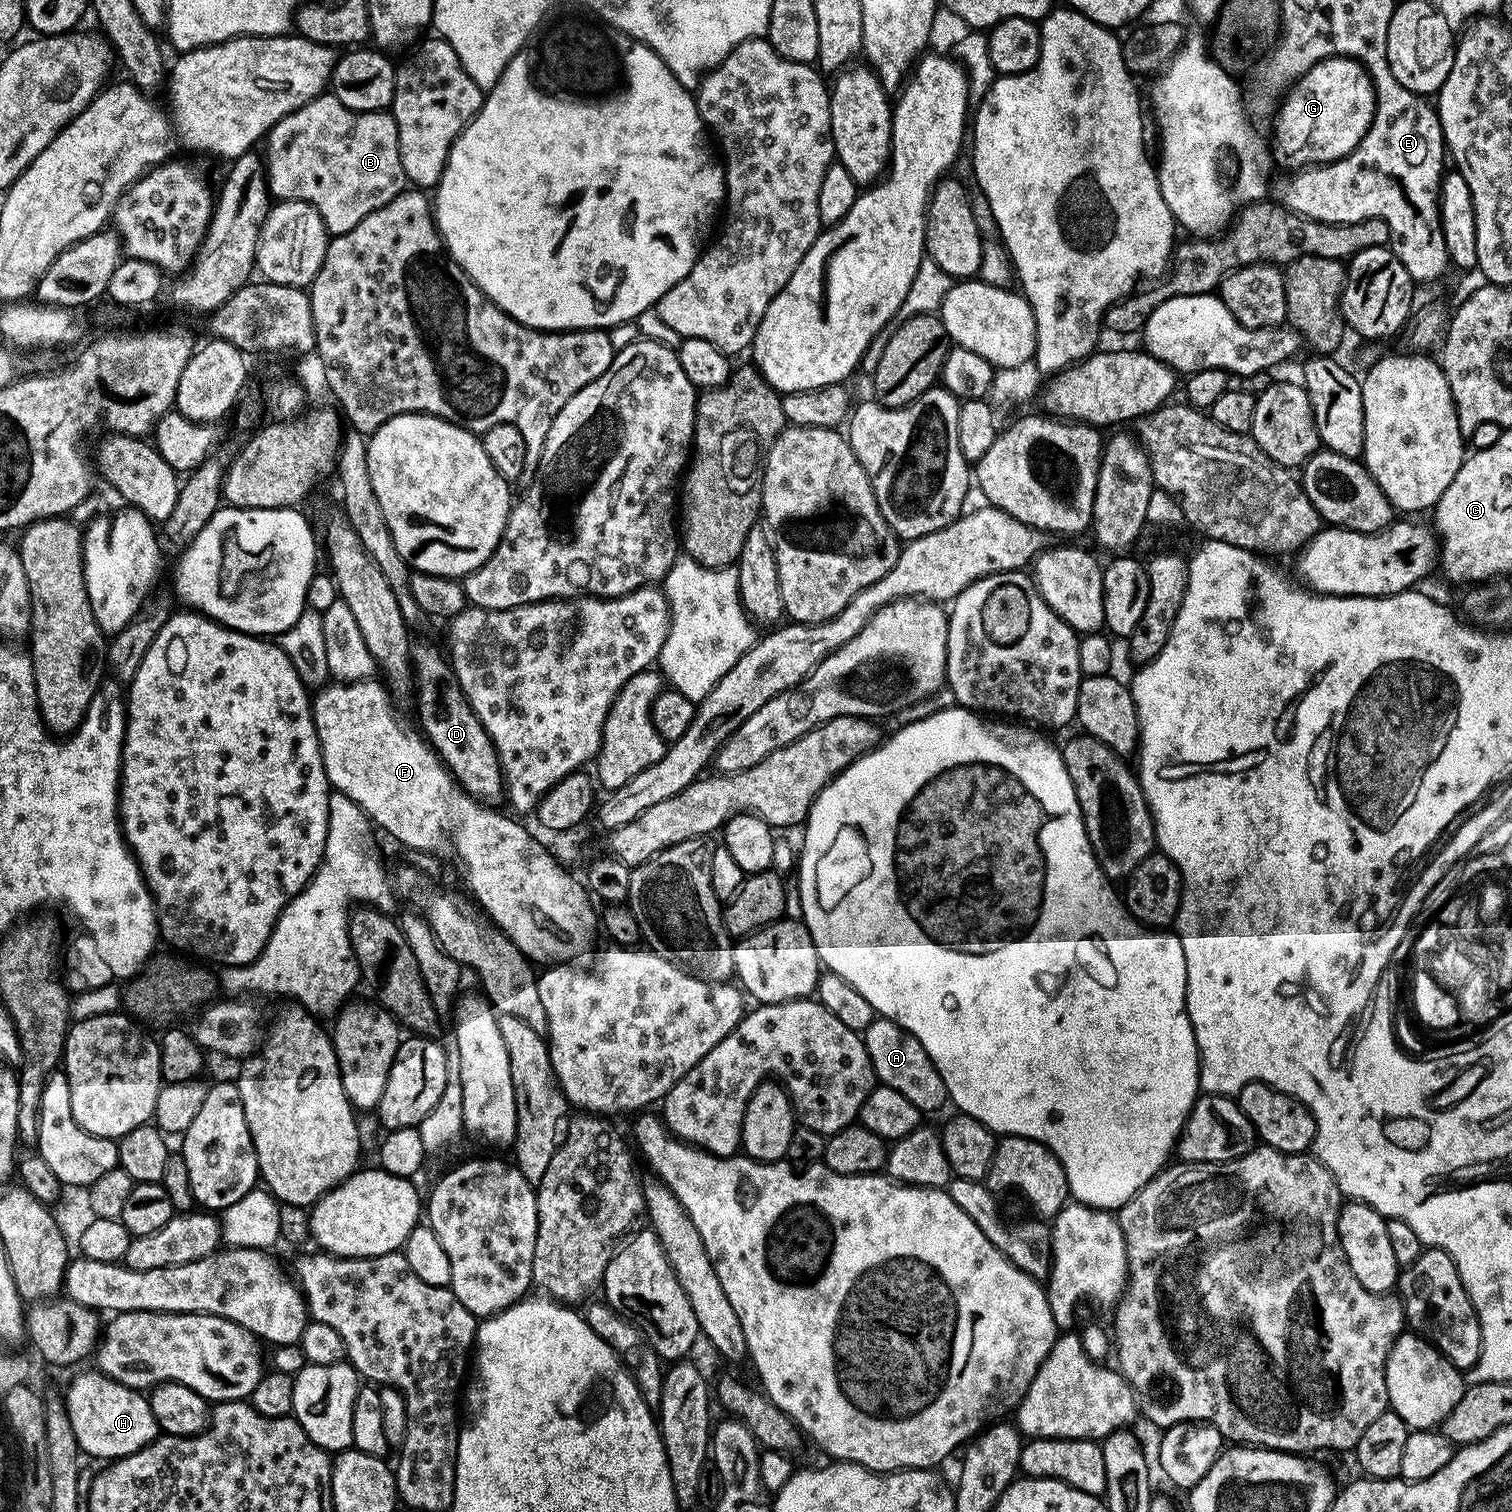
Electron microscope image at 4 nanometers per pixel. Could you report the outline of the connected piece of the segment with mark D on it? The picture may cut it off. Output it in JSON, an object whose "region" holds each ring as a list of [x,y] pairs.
{"region":[[[417,639],[412,645],[412,670],[416,716],[420,719],[418,728],[424,739],[468,795],[485,806],[499,805],[499,800],[506,796],[500,759],[482,722],[478,722],[470,702],[462,694],[447,655],[430,641]]]}

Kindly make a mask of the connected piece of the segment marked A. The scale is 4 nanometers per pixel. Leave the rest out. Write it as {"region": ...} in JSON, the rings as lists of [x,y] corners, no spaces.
{"region":[[[877,1018],[863,1032],[862,1039],[877,1081],[883,1087],[898,1090],[898,1094],[903,1094],[908,1101],[914,1102],[914,1106],[918,1106],[922,1114],[936,1112],[943,1104],[949,1103],[946,1082],[942,1082],[942,1074],[938,1074],[922,1042],[918,1042],[918,1038],[911,1036],[905,1028],[899,1028],[893,1020]]]}

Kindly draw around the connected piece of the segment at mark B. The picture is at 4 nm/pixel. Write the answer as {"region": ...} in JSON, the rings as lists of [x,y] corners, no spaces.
{"region":[[[321,94],[314,97],[310,102],[306,102],[306,106],[302,106],[290,114],[286,114],[286,118],[279,120],[268,132],[266,137],[267,144],[266,171],[268,174],[269,193],[277,201],[301,200],[310,206],[314,206],[314,210],[318,210],[322,222],[328,227],[328,231],[332,236],[341,236],[342,234],[346,234],[346,230],[354,230],[354,226],[358,226],[358,222],[362,222],[362,218],[366,218],[366,214],[370,214],[374,210],[386,206],[386,202],[393,200],[398,193],[405,191],[406,188],[404,171],[402,170],[402,154],[398,154],[398,126],[394,122],[391,111],[388,110],[383,112],[355,112],[346,106],[342,106],[342,102],[338,102],[336,96]]]}

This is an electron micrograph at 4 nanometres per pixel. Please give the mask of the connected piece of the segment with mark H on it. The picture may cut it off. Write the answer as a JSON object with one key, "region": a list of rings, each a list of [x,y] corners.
{"region":[[[90,1368],[76,1375],[69,1384],[67,1392],[64,1392],[64,1401],[79,1449],[85,1455],[87,1453],[94,1458],[104,1459],[104,1462],[136,1453],[148,1444],[152,1444],[160,1434],[160,1427],[154,1418],[151,1401],[141,1391],[122,1386],[109,1376],[102,1375],[97,1369]]]}

